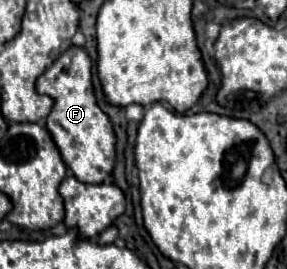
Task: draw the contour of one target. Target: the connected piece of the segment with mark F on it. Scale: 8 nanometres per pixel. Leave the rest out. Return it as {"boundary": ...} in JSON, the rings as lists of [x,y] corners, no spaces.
{"boundary":[[[71,46],[63,52],[37,80],[37,92],[53,96],[55,104],[47,116],[47,130],[51,132],[67,168],[81,180],[89,184],[101,184],[107,180],[115,166],[115,130],[109,116],[99,108],[93,94],[93,74],[91,58],[79,48]]]}

